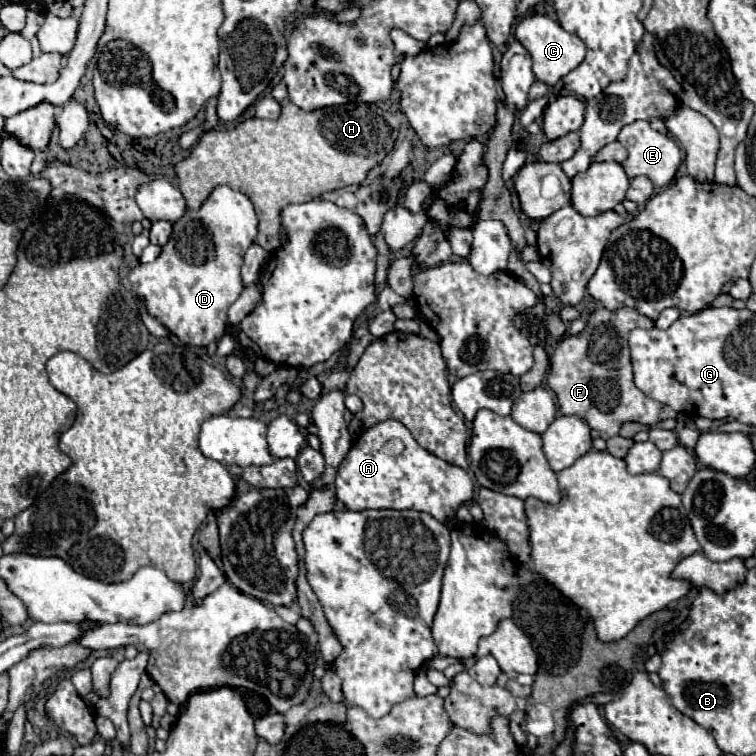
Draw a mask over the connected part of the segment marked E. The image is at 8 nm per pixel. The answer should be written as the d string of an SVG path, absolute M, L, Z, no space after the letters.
M636 120L636 122L632 122L620 130L618 142L628 150L628 158L622 164L628 178L648 176L656 188L664 188L674 180L676 170L682 162L682 150L678 148L674 138L652 130L646 120Z

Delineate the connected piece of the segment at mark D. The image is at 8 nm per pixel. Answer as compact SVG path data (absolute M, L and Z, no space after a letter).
M216 186L212 194L204 200L200 210L190 212L174 222L172 236L168 244L162 248L162 254L150 264L138 264L128 280L132 284L134 296L144 296L146 308L152 316L156 316L172 334L180 338L180 342L190 346L208 346L214 340L220 340L228 330L228 308L242 292L240 264L248 246L254 242L258 232L258 218L250 198L242 192L236 192L228 186Z

